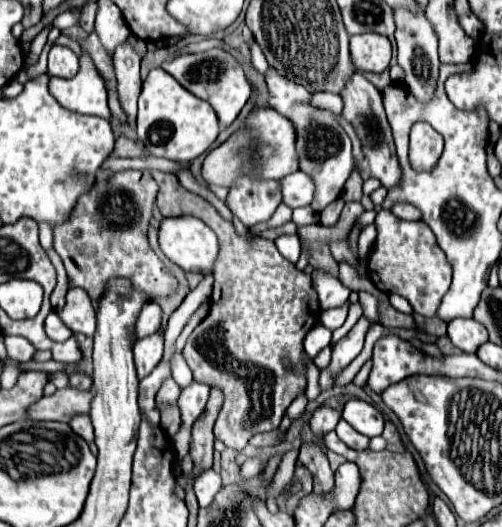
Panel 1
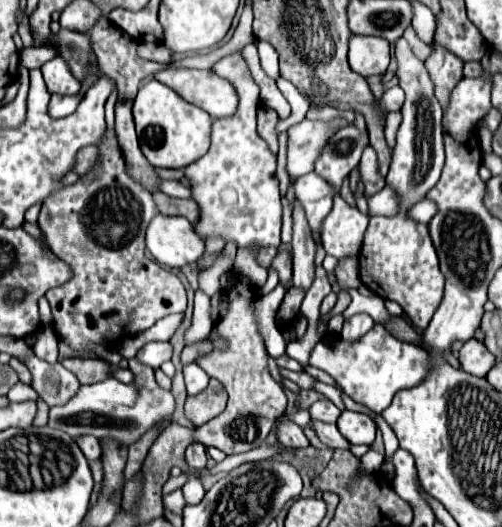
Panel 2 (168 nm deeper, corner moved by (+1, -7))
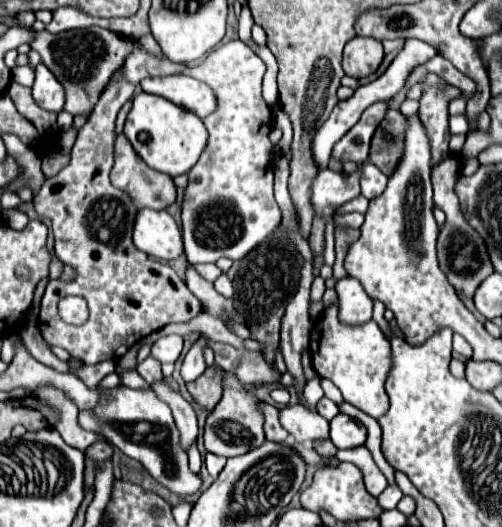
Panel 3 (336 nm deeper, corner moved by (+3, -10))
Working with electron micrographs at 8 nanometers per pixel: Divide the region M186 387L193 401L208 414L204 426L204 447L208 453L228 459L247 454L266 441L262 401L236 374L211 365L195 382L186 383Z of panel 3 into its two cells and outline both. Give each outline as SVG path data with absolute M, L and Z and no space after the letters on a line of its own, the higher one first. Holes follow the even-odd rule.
M217 365L207 367L205 373L195 382L186 383L187 390L193 401L207 414L215 409L222 398L222 376L224 370Z
M224 371L222 376L222 398L207 416L204 434L204 447L208 453L224 456L226 459L234 456L242 456L262 446L266 441L264 433L264 415L260 403L255 394L252 394L249 386L239 380L233 372Z

